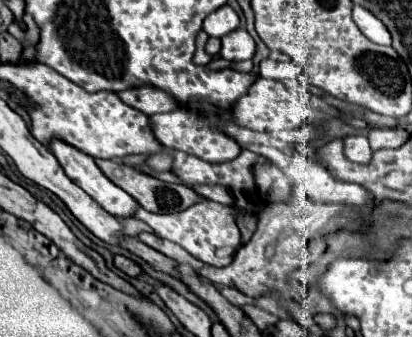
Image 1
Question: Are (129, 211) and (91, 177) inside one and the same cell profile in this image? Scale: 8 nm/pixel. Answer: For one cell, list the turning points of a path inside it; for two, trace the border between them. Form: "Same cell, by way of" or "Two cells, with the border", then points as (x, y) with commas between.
Same cell, by way of (121, 195), (103, 194)

